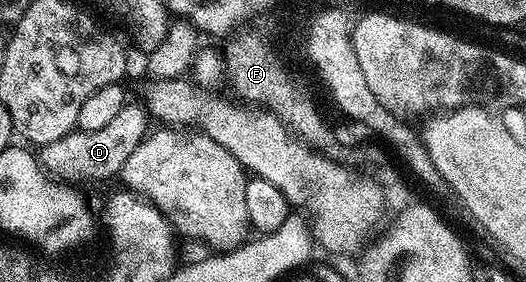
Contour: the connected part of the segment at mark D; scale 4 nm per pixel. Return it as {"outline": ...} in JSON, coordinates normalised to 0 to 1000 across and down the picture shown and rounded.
{"outline":[[[243,362],[228,390],[228,404],[221,404],[192,461],[160,461],[137,465],[122,489],[106,489],[106,504],[91,504],[78,514],[76,578],[89,613],[120,624],[125,638],[209,638],[230,613],[236,571],[251,546],[251,532],[259,532],[259,518],[266,518],[266,504],[287,465],[289,415],[279,394],[276,365]]]}

